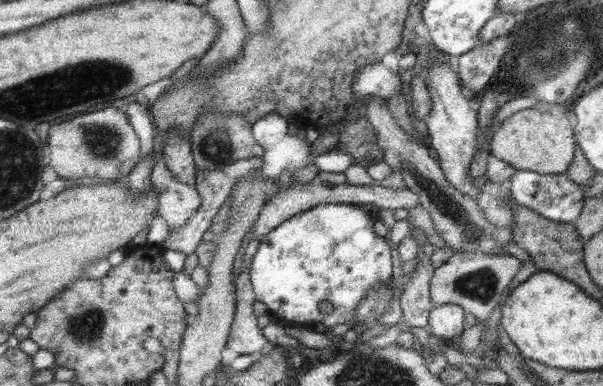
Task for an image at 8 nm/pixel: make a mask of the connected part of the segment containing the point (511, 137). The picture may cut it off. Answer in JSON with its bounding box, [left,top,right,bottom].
[489,108,573,175]

